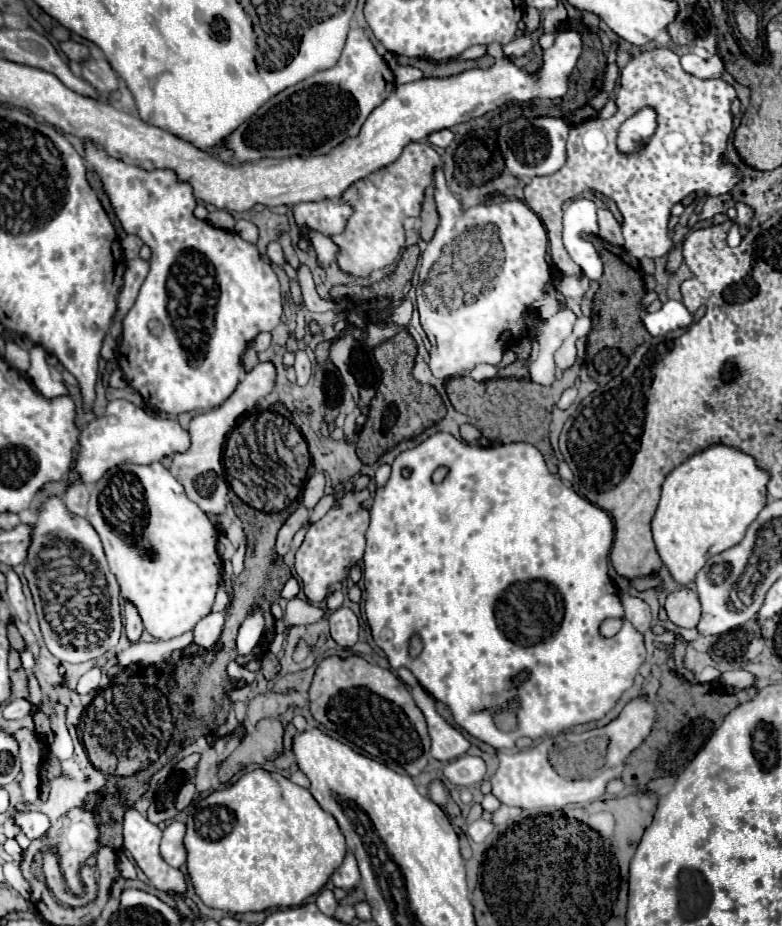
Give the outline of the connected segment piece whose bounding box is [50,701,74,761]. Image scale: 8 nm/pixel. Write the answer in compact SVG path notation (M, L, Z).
M57 701L55 711L57 715L57 730L50 750L60 761L63 761L73 755L74 746L66 726L66 708L61 702Z

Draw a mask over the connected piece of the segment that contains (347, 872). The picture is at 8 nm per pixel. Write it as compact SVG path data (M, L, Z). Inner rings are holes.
M347 852L347 856L343 858L341 866L333 872L331 876L333 884L337 888L345 888L347 892L351 892L359 882L361 882L361 876L359 876L359 868L357 868L357 862L355 862L355 856L351 852Z

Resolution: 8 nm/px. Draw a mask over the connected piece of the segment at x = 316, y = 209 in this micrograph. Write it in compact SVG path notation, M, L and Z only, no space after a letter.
M319 200L319 202L301 202L293 206L293 218L299 228L299 242L301 250L307 250L311 240L311 232L321 232L325 236L341 234L353 208L339 200Z

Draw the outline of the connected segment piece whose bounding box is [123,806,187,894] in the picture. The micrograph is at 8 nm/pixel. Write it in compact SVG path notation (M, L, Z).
M133 806L125 808L123 816L123 848L133 856L139 868L147 874L149 882L169 894L185 892L185 876L177 868L169 868L157 852L161 830L151 824Z

